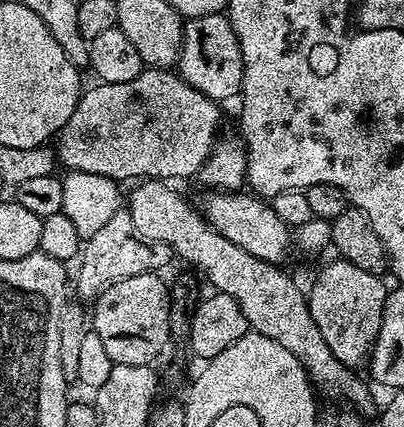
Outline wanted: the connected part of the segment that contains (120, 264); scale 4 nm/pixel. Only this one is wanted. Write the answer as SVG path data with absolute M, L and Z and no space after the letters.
M122 208L114 216L110 216L110 220L102 228L98 228L98 232L94 232L94 236L90 236L83 243L78 255L80 267L74 270L75 293L77 290L82 297L95 300L107 286L114 285L118 280L163 271L163 266L168 261L173 261L173 258L174 255L167 246L149 244L133 233L127 209Z

